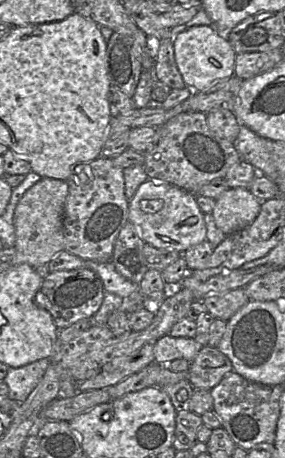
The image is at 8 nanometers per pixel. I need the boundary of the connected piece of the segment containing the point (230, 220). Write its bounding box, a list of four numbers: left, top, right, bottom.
[212,189,262,236]

